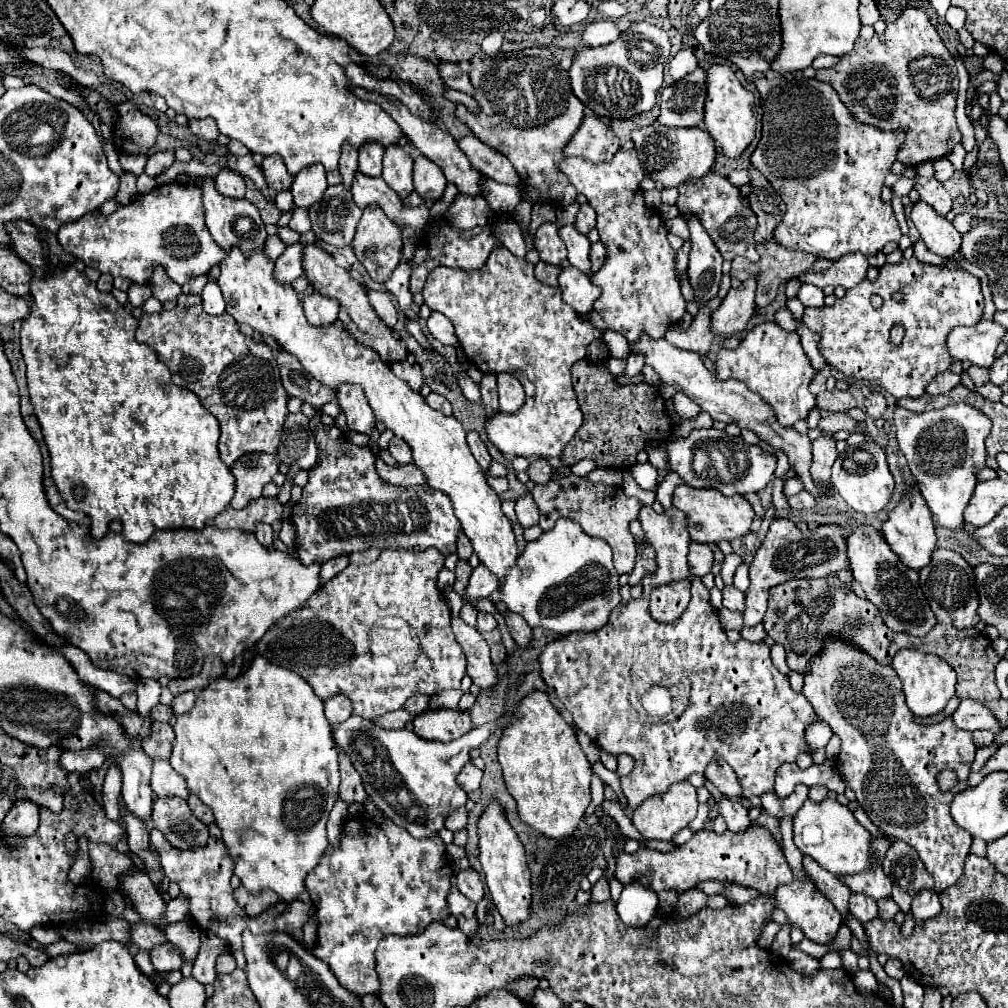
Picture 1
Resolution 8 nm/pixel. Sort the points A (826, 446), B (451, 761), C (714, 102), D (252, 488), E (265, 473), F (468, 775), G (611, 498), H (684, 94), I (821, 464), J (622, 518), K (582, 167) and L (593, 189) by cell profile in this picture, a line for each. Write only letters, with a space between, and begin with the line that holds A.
A I
B
C
D E
F
G J
H
K L

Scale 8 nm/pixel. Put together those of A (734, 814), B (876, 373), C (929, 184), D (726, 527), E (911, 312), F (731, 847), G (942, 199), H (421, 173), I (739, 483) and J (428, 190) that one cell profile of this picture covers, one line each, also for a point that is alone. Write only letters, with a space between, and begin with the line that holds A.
A
B E
C G
D
F
H J
I

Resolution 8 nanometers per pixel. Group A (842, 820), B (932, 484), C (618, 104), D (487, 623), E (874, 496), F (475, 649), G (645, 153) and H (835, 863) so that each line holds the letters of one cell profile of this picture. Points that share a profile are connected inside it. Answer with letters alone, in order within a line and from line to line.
A H
B
C
D
E
F
G

